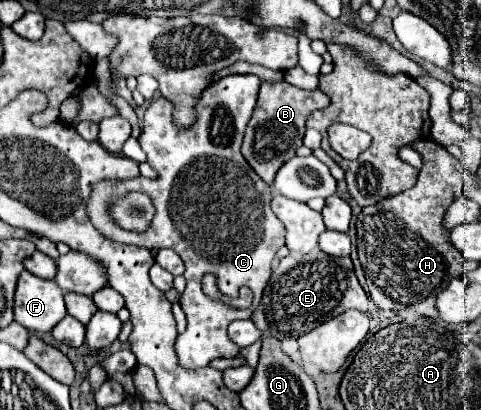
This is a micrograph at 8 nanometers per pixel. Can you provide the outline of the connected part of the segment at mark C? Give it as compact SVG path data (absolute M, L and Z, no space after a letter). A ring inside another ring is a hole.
M232 74L232 76L216 80L210 88L204 90L202 98L198 100L198 106L196 106L198 122L190 130L180 130L174 126L174 122L172 122L174 106L168 98L164 98L164 96L154 98L142 120L140 146L148 154L148 164L156 170L156 178L138 176L138 178L130 178L130 180L120 180L116 196L120 198L130 190L146 192L156 206L156 216L144 234L126 232L126 230L120 230L118 226L112 226L112 220L108 218L108 214L106 214L106 218L102 218L100 224L96 224L98 232L102 236L106 236L108 240L134 238L136 246L170 248L182 258L182 262L186 266L186 272L184 272L186 290L180 296L180 306L188 318L188 328L176 340L176 354L184 368L202 368L202 366L208 366L214 358L240 356L240 346L236 346L228 338L228 324L234 320L252 316L252 312L260 304L262 290L266 288L266 284L270 280L272 260L274 260L276 252L280 250L280 246L284 246L284 224L274 216L274 212L270 208L272 188L266 186L266 182L248 166L248 162L244 160L244 156L240 152L246 124L256 106L258 90L260 90L260 78L252 76L252 74L248 74L248 76ZM206 272L210 272L218 278L220 290L224 296L234 298L242 286L248 286L254 292L252 306L238 310L238 308L224 304L222 300L210 300L202 292L202 276Z

